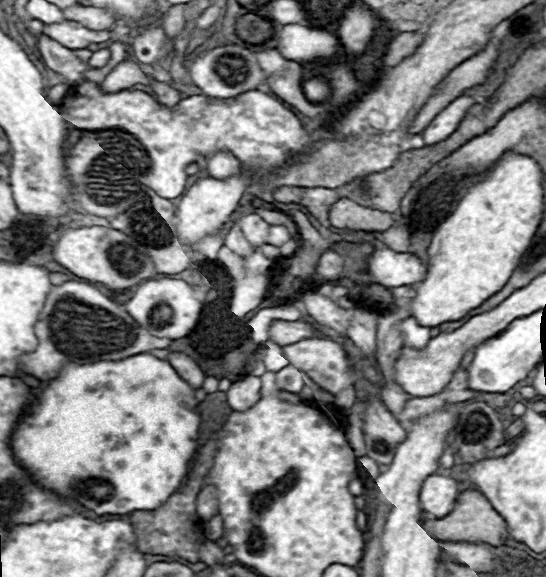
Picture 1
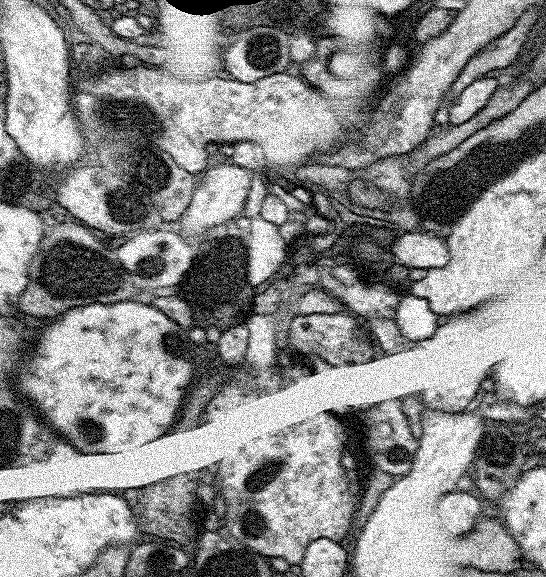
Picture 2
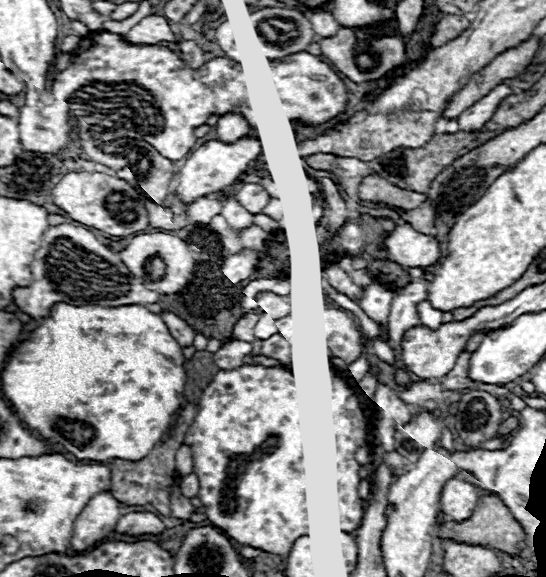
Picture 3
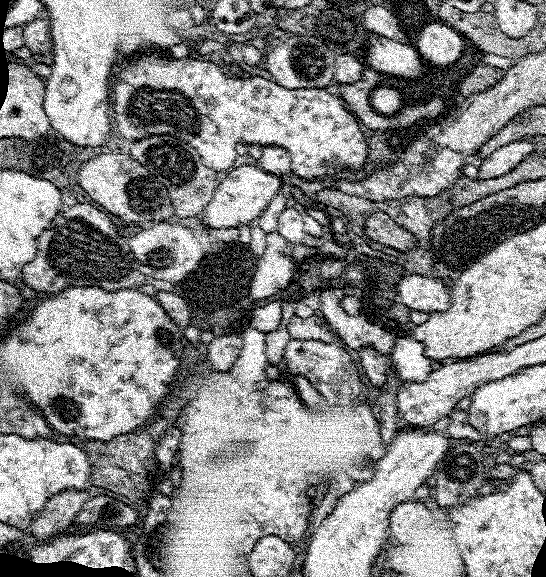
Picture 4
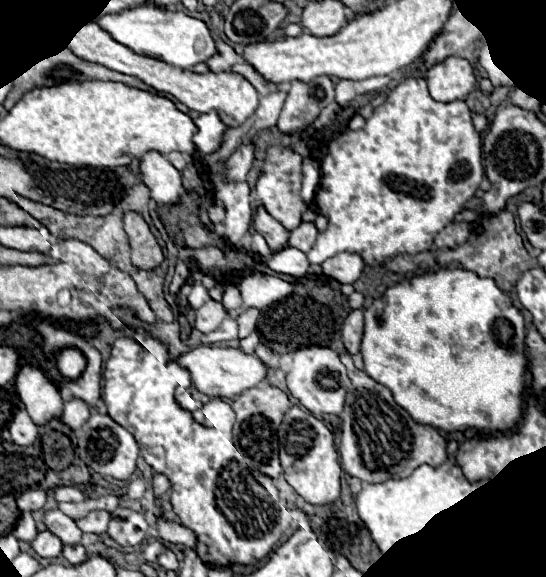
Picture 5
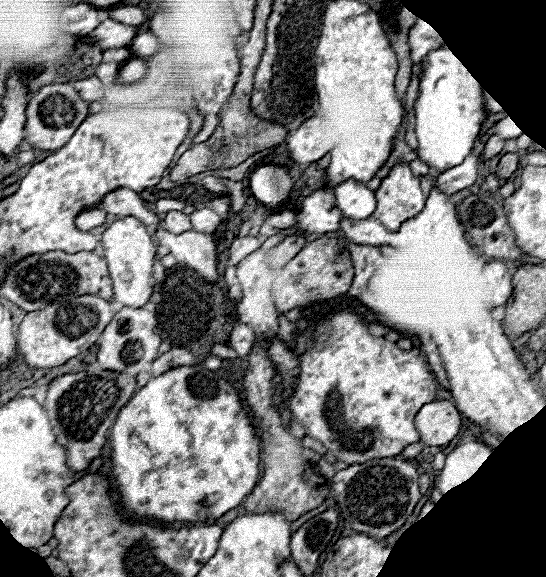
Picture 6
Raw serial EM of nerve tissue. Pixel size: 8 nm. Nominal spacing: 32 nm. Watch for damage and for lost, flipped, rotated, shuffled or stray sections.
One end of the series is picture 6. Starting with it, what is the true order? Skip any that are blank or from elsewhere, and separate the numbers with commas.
6, 2, 4, 5, 1, 3

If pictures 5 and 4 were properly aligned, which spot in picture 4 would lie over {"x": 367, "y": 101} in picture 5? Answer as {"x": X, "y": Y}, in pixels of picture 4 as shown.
{"x": 319, "y": 488}

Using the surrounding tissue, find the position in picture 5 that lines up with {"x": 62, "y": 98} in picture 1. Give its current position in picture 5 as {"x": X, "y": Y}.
{"x": 222, "y": 569}

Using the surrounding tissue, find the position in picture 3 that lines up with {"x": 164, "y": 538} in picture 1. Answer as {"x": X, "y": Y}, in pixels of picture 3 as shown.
{"x": 141, "y": 489}

